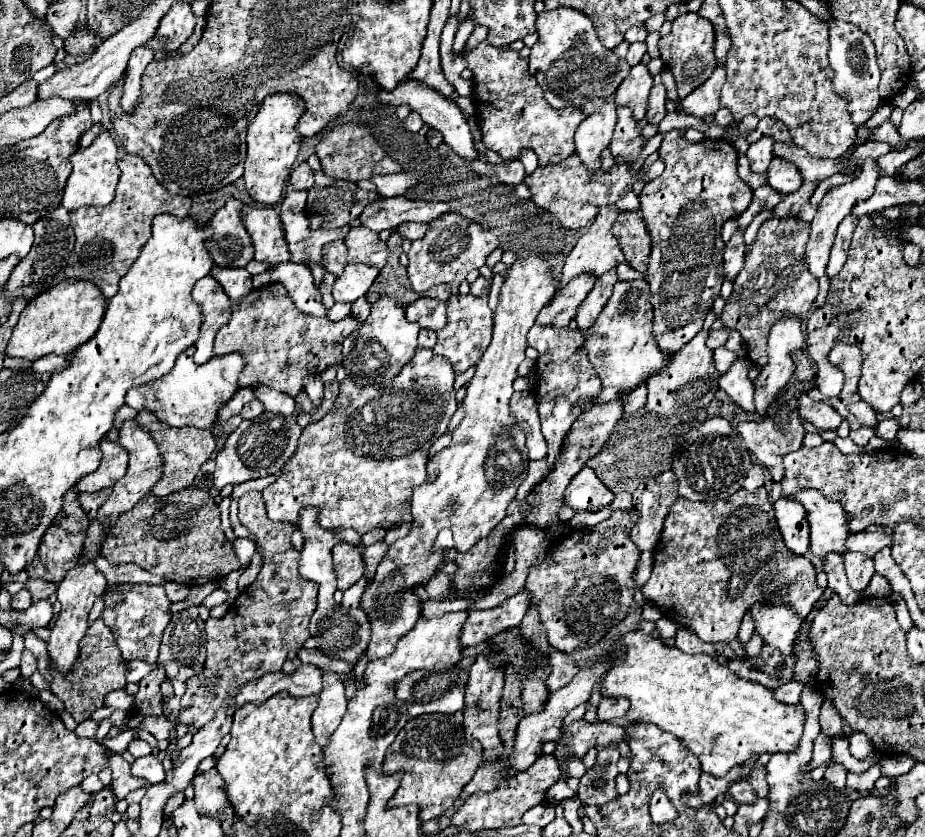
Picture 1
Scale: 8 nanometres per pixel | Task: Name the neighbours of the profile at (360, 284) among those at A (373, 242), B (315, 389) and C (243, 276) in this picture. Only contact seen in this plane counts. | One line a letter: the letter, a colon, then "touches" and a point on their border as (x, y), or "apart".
A: touches (364, 264)
B: apart
C: apart

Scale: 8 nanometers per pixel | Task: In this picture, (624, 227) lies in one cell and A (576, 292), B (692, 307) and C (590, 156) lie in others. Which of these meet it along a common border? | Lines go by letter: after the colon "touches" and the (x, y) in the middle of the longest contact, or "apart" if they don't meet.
A: apart
B: touches (650, 238)
C: apart

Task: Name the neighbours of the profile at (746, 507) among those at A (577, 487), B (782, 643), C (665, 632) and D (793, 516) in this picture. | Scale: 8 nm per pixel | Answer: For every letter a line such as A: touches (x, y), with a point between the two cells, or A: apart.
A: apart
B: touches (777, 605)
C: touches (671, 620)
D: touches (782, 535)

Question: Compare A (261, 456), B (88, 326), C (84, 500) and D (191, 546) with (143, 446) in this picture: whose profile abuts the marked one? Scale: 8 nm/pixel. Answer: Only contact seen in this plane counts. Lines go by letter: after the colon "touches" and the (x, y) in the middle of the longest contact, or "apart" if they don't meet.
A: apart
B: apart
C: touches (103, 502)
D: touches (126, 512)

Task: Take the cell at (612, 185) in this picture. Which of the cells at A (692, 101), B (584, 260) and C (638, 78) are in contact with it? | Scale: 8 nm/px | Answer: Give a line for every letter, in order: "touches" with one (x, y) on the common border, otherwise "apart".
A: apart
B: touches (597, 212)
C: apart

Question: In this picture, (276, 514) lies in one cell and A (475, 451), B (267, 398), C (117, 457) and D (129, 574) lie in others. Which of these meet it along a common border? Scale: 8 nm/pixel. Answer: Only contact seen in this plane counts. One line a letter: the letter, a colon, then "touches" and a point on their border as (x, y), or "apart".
A: touches (425, 482)
B: apart
C: apart
D: apart

